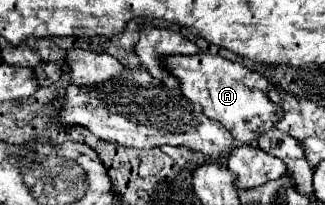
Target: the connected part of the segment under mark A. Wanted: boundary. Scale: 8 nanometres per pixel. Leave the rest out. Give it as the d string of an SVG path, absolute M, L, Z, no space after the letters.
M203 52L195 56L171 56L163 62L165 68L179 78L183 96L197 102L207 118L221 122L239 144L255 144L261 132L271 130L273 124L281 120L281 106L269 98L269 92L275 90L275 86L237 62Z

